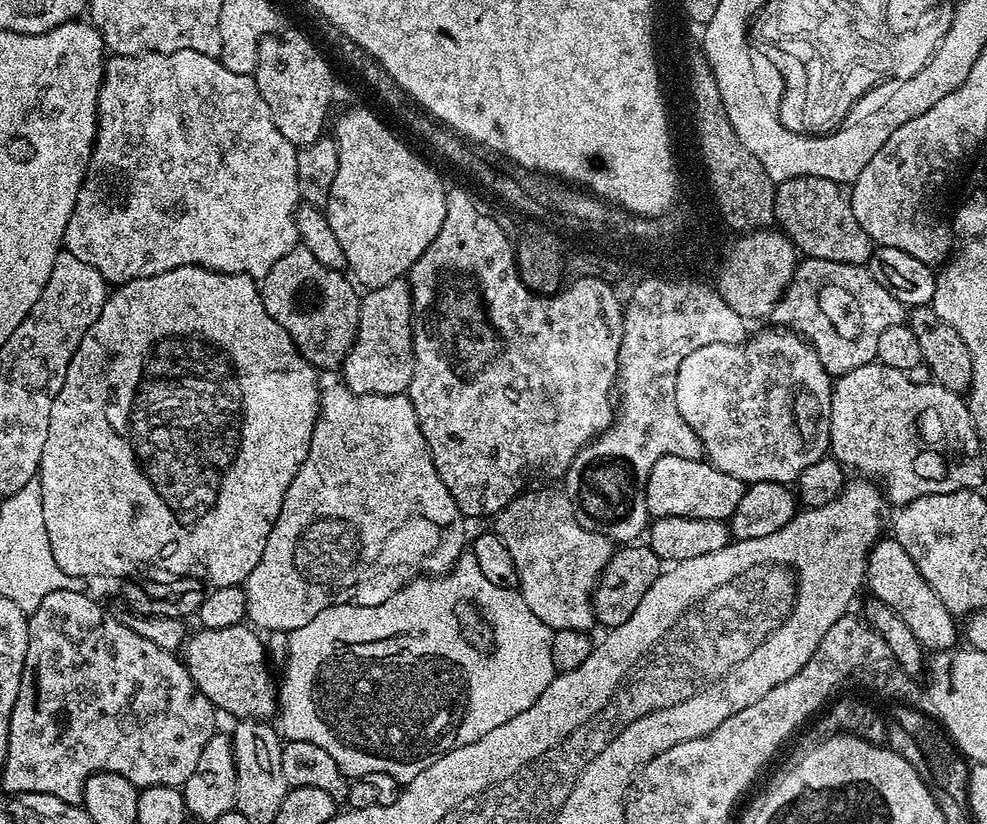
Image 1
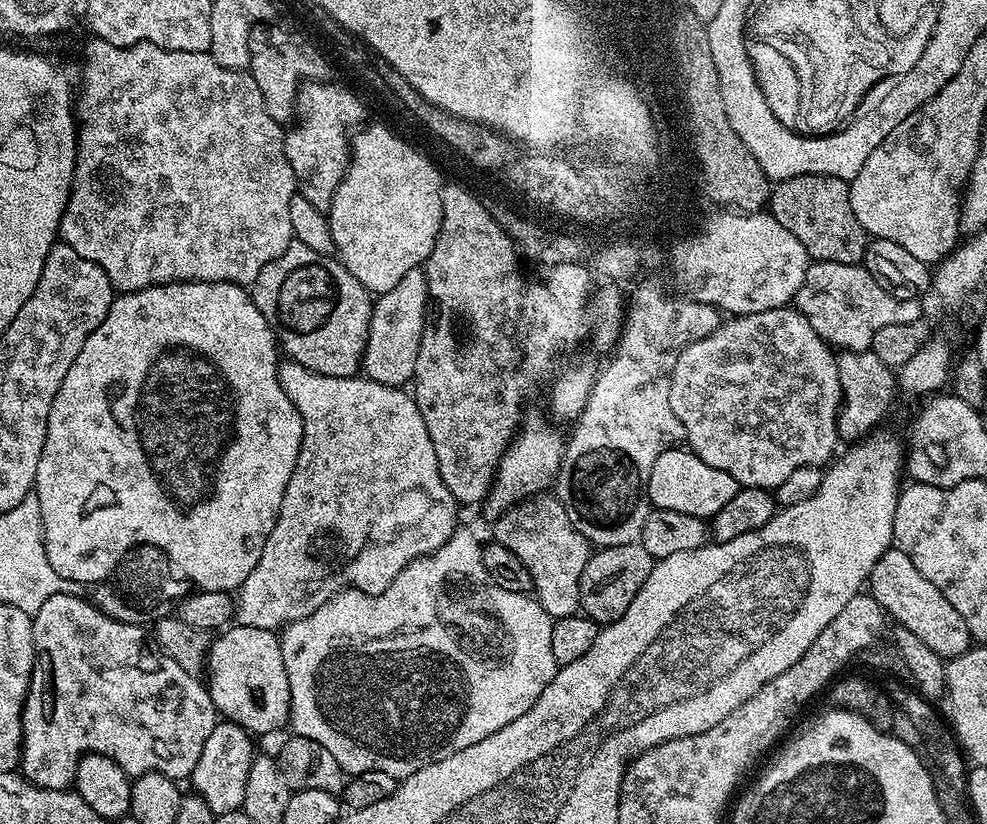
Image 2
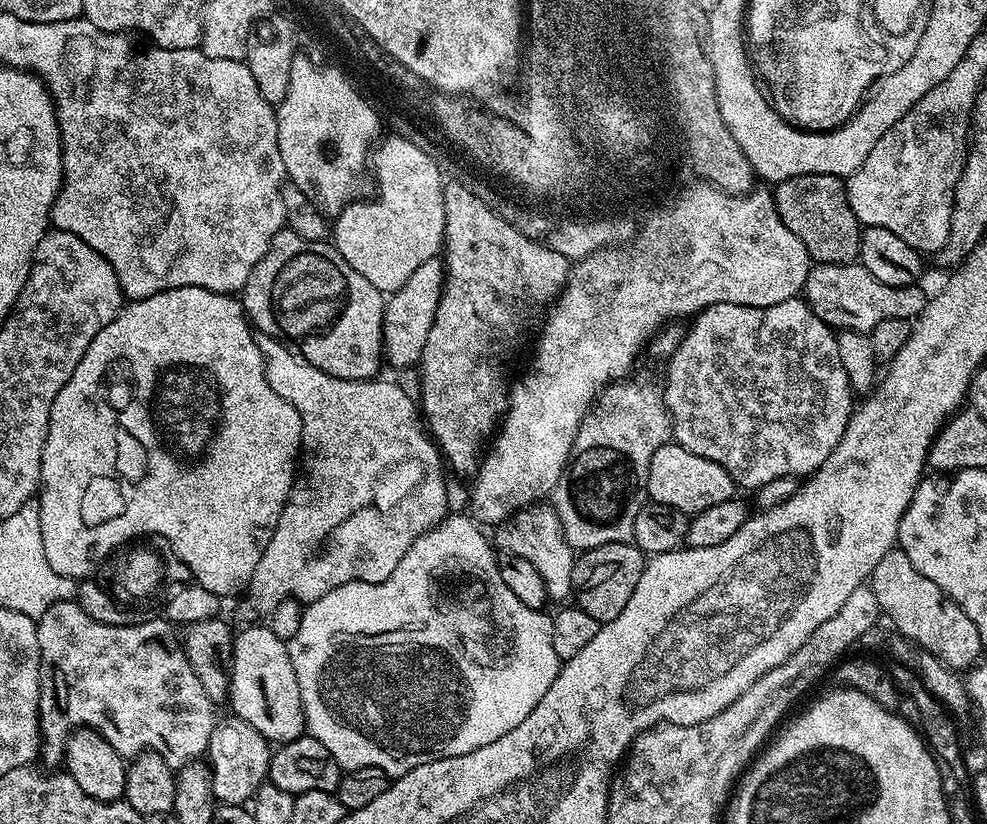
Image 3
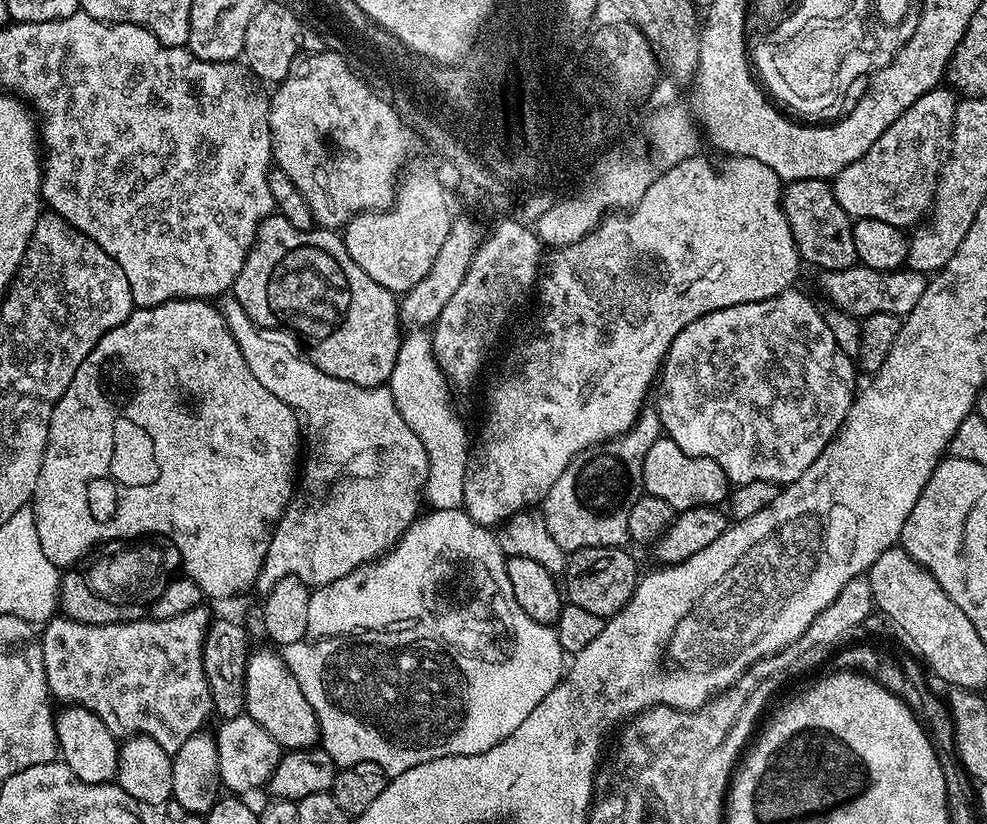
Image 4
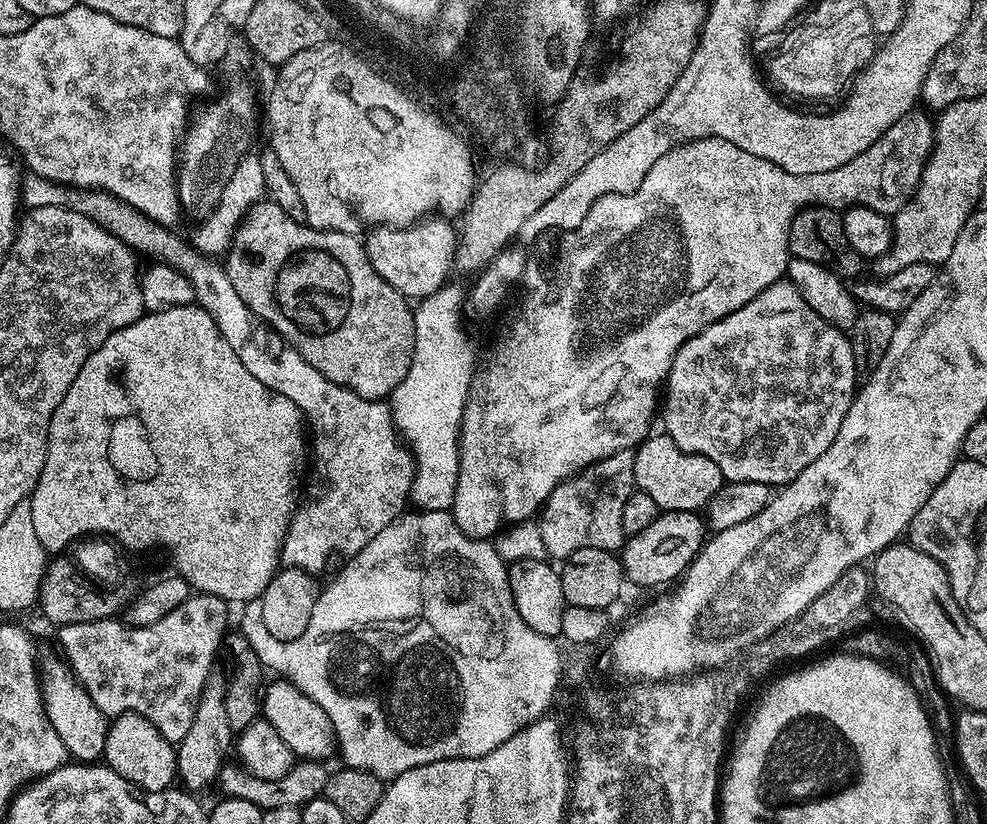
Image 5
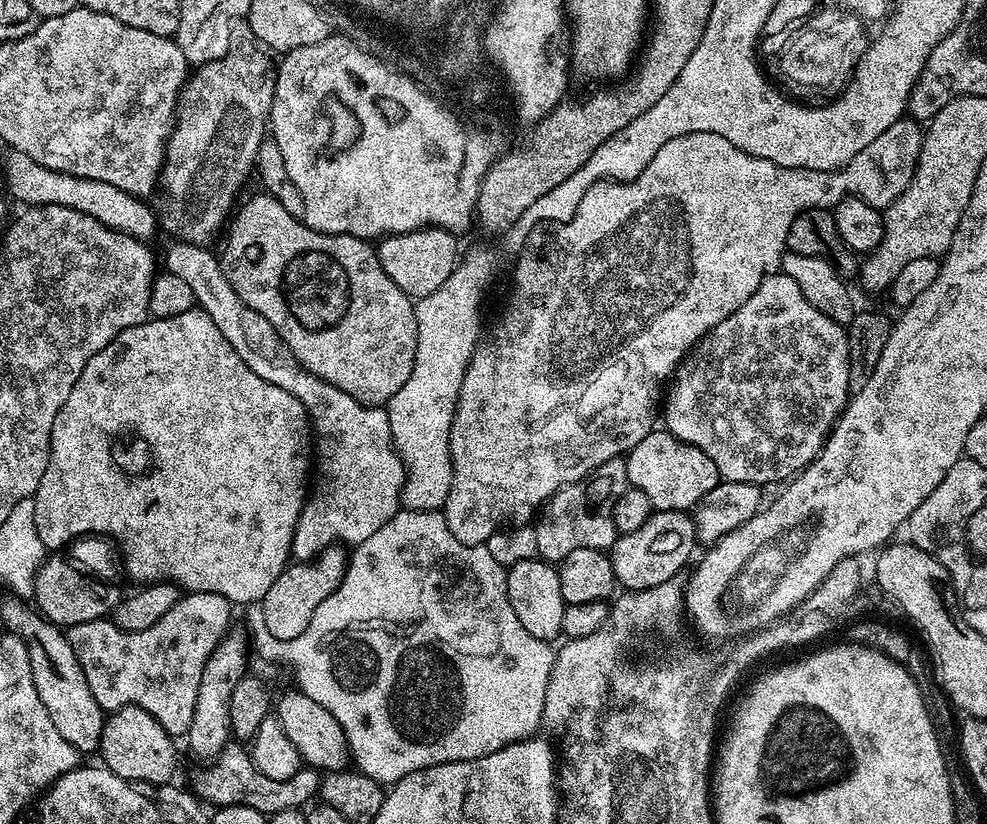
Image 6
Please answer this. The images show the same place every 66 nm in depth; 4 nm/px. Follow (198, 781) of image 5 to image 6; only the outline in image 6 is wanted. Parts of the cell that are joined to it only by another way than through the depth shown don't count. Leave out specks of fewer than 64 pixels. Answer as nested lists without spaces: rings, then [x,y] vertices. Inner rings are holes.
[[[231,627],[228,632],[232,640],[224,636],[219,646],[212,651],[207,660],[206,667],[202,672],[201,685],[198,688],[198,699],[195,702],[194,722],[188,731],[186,743],[191,752],[198,758],[208,762],[216,758],[218,753],[231,739],[231,728],[229,726],[229,700],[234,692],[234,687],[247,675],[248,652],[250,656],[250,640],[247,631],[243,627]]]

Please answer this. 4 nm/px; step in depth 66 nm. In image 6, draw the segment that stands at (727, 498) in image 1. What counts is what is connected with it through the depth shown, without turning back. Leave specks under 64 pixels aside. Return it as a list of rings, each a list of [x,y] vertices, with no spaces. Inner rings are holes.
[[[653,430],[626,453],[628,466],[628,483],[631,487],[642,490],[646,498],[650,498],[653,509],[657,512],[674,510],[682,512],[695,509],[696,505],[714,486],[722,482],[718,466],[710,462],[702,450],[682,442],[673,432]]]

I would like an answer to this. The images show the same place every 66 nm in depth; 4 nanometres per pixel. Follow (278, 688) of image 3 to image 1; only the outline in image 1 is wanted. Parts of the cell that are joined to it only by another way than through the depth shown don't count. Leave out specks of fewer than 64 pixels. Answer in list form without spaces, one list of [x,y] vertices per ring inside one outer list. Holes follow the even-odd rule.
[[[247,623],[226,626],[226,630],[200,628],[193,636],[191,633],[187,637],[182,648],[182,659],[194,686],[202,694],[206,694],[206,698],[213,708],[221,713],[229,712],[230,715],[236,716],[235,718],[240,720],[267,721],[269,718],[275,717],[278,712],[278,684],[277,681],[272,681],[272,672],[268,669],[270,660],[266,655],[265,641],[259,640],[255,634],[257,635]]]

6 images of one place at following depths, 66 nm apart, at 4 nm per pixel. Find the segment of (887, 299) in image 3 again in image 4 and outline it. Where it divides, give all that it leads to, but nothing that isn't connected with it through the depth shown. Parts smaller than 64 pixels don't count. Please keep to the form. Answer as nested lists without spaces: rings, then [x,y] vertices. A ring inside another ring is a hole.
[[[863,266],[824,272],[822,278],[824,278],[824,292],[832,299],[831,307],[857,318],[879,312],[903,318],[910,310],[914,310],[914,306],[918,306],[918,298],[922,298],[928,285],[925,273],[920,270],[879,272]]]

